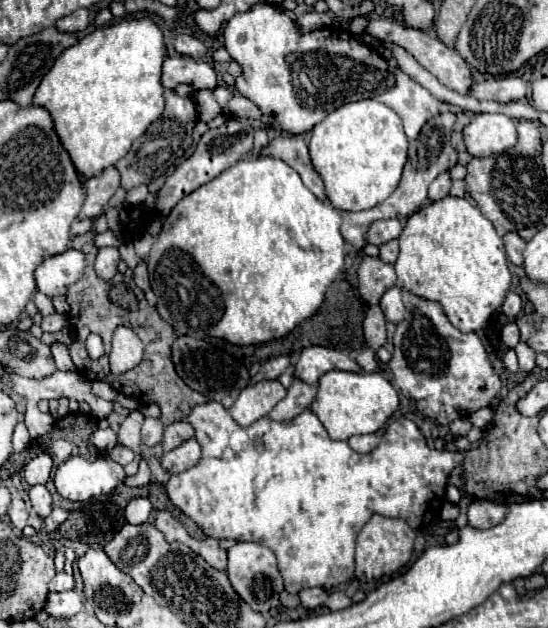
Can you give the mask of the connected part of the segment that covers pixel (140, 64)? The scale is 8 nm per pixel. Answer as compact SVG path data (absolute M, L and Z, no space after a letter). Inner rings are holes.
M134 17L94 29L74 47L68 47L56 59L54 67L44 75L34 95L34 105L50 111L54 129L82 177L98 175L102 173L102 169L122 159L130 151L134 139L138 139L150 127L150 123L156 121L158 115L162 115L164 87L160 83L160 75L164 57L166 47L162 27L150 17Z

